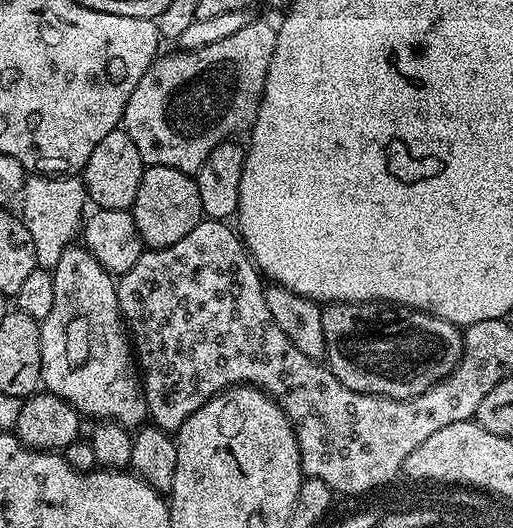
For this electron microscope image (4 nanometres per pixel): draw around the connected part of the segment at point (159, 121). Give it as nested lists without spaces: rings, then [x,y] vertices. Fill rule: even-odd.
[[[256,18],[238,30],[238,34],[230,34],[230,38],[214,42],[214,46],[202,46],[202,50],[189,52],[176,50],[173,56],[161,55],[153,60],[138,86],[134,86],[134,94],[130,94],[130,102],[126,102],[122,121],[123,131],[128,133],[130,142],[138,146],[138,154],[142,154],[145,165],[170,166],[174,170],[195,174],[202,162],[206,162],[210,150],[235,137],[232,136],[235,132],[247,133],[262,102],[270,58],[274,58],[275,41],[276,28]]]

